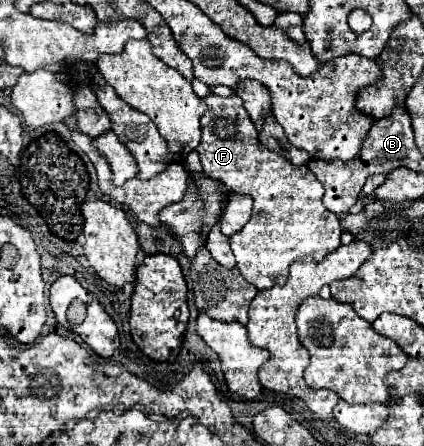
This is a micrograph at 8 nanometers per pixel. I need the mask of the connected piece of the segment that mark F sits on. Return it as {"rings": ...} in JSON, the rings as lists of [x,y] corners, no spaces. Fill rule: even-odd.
{"rings":[[[236,96],[204,98],[208,104],[202,116],[202,140],[198,144],[198,154],[206,176],[224,182],[230,192],[248,194],[254,200],[252,218],[234,236],[230,236],[230,246],[236,256],[236,268],[258,290],[272,288],[276,284],[286,284],[290,266],[308,256],[322,262],[340,246],[342,224],[334,212],[322,206],[324,186],[308,166],[294,166],[290,160],[268,150],[260,140],[258,132]]]}

